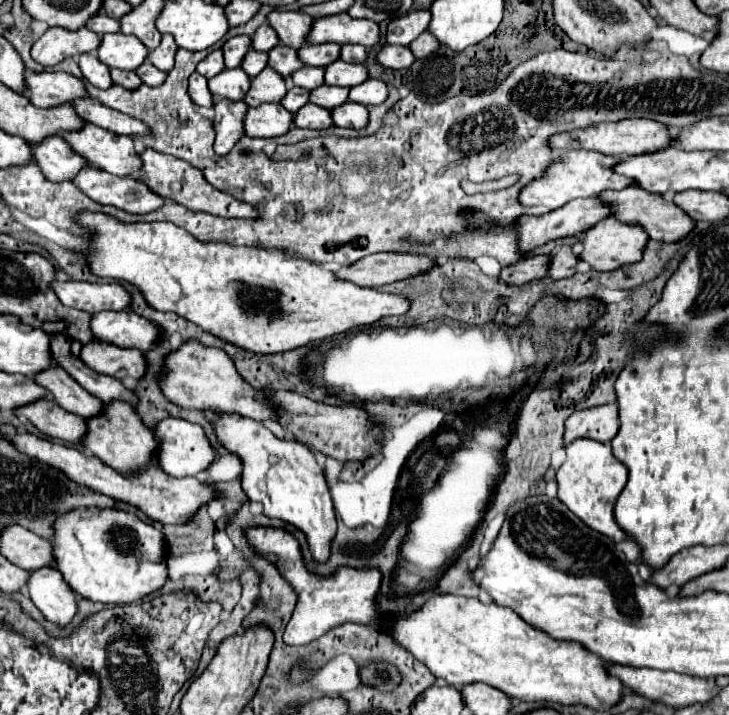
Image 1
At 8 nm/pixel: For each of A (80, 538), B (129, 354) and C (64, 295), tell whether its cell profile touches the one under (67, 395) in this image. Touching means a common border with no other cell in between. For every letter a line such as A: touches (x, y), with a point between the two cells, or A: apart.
A: apart
B: apart
C: apart

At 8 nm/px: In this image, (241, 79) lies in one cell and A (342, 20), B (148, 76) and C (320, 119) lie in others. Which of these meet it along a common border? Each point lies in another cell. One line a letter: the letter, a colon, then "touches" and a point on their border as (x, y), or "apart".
A: apart
B: apart
C: apart

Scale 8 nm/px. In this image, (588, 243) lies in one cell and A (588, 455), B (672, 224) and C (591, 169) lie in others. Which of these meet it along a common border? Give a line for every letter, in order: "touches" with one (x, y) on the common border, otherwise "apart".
A: apart
B: touches (633, 223)
C: apart

